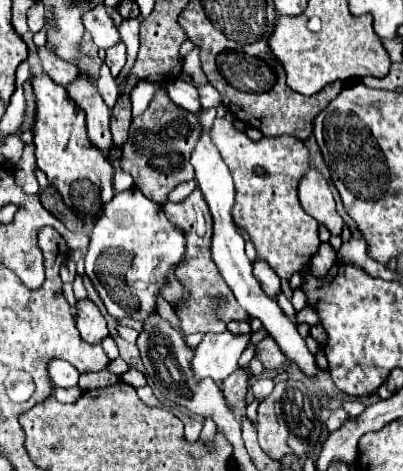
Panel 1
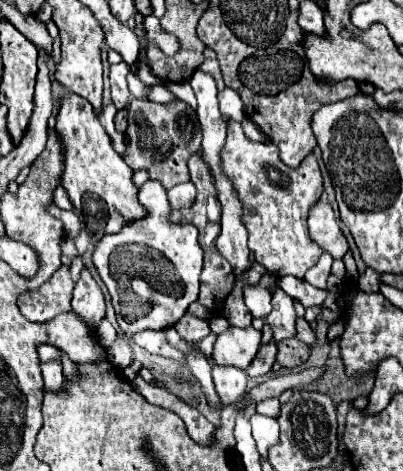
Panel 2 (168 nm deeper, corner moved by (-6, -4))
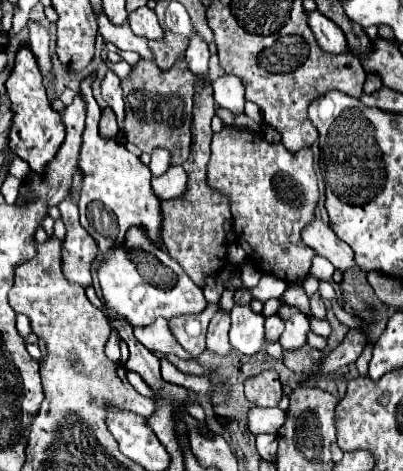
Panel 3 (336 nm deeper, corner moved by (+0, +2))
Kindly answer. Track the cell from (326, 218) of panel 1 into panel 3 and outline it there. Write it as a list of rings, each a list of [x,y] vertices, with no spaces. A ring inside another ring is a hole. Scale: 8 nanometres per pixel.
[[[320,218],[312,220],[312,224],[308,224],[302,232],[302,240],[306,242],[306,246],[310,246],[318,256],[328,258],[336,270],[346,272],[350,268],[356,268],[354,262],[354,250],[344,244],[332,230],[328,224],[324,224]]]

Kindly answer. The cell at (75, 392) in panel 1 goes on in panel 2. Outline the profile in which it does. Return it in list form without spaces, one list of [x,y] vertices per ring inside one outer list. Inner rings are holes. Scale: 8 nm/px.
[[[50,362],[50,364],[42,364],[42,376],[44,376],[44,384],[46,384],[46,392],[52,394],[64,394],[64,374],[62,374],[62,364],[60,362]]]

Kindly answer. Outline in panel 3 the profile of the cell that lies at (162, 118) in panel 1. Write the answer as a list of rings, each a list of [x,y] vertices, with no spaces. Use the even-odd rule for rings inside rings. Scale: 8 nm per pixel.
[[[180,58],[178,64],[174,64],[168,72],[162,72],[154,62],[148,60],[136,62],[130,76],[122,80],[122,90],[126,102],[126,140],[148,154],[152,154],[154,148],[166,148],[172,154],[172,164],[180,166],[190,154],[192,96],[196,90],[194,74],[190,74],[184,58]]]

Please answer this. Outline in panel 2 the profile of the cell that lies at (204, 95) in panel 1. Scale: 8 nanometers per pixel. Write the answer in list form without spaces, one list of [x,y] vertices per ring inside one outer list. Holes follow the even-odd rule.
[[[224,88],[222,92],[218,92],[218,102],[220,102],[220,112],[226,118],[242,122],[242,118],[244,118],[244,104],[242,104],[240,96],[236,94],[236,90]]]

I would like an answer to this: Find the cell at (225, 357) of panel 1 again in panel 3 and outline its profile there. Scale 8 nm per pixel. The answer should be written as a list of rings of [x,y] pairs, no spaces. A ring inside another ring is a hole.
[[[234,306],[232,328],[230,328],[230,344],[242,354],[256,354],[264,348],[264,316],[256,314],[250,306]]]

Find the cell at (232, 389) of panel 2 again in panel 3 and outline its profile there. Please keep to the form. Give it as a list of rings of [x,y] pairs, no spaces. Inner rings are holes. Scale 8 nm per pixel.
[[[218,304],[218,312],[210,320],[210,326],[208,326],[208,350],[210,352],[216,352],[220,356],[230,352],[228,330],[230,330],[230,314],[226,314]]]

